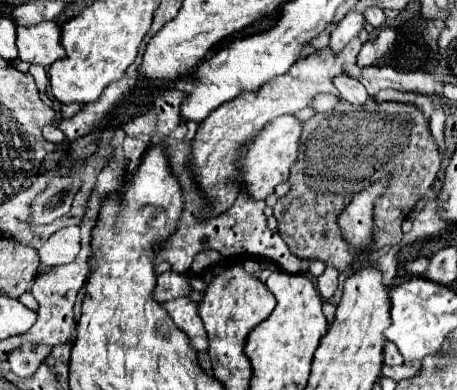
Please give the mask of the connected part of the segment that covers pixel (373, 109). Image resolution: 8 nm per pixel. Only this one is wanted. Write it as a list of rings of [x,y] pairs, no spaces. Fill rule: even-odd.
[[[373,98],[363,106],[339,100],[333,110],[315,114],[303,122],[297,160],[289,176],[291,190],[281,196],[273,208],[273,216],[279,222],[277,232],[295,256],[303,260],[321,260],[341,272],[347,270],[357,252],[345,244],[337,226],[337,216],[357,192],[383,178],[387,178],[389,184],[375,202],[375,240],[367,250],[373,252],[401,242],[401,224],[431,188],[441,168],[441,154],[429,132],[429,122],[421,112],[389,110],[389,106],[377,104]],[[383,112],[387,112],[387,128],[383,128]]]

